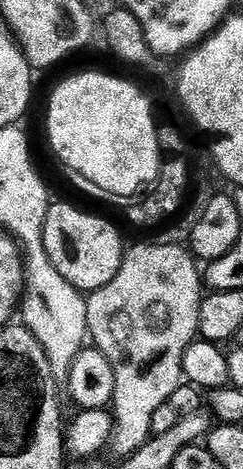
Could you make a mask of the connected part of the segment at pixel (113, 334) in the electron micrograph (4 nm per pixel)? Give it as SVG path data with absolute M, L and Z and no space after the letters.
M148 242L145 246L136 246L127 251L124 256L124 263L118 272L118 276L114 276L114 280L110 280L110 284L106 284L102 288L91 291L87 295L88 299L88 333L95 349L101 350L104 355L112 361L112 365L116 368L116 397L114 399L114 446L123 452L133 452L148 441L154 430L156 413L164 406L171 403L174 392L177 388L185 385L184 377L184 359L189 357L192 341L197 341L200 332L200 317L203 316L203 304L206 297L206 282L200 279L200 270L197 259L194 257L191 249L187 245L175 246L172 242Z

